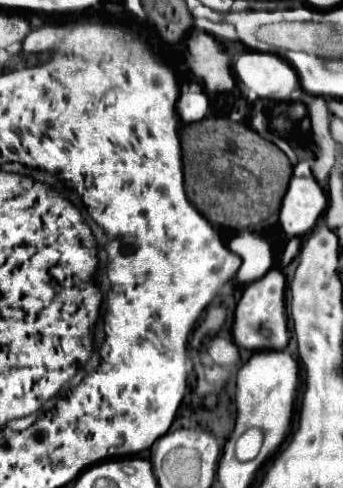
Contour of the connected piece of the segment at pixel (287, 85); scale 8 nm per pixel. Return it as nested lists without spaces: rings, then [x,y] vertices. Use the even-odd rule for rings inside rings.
[[[245,52],[237,58],[235,72],[243,86],[253,90],[259,98],[275,102],[287,102],[289,94],[299,86],[293,68],[275,54]]]

